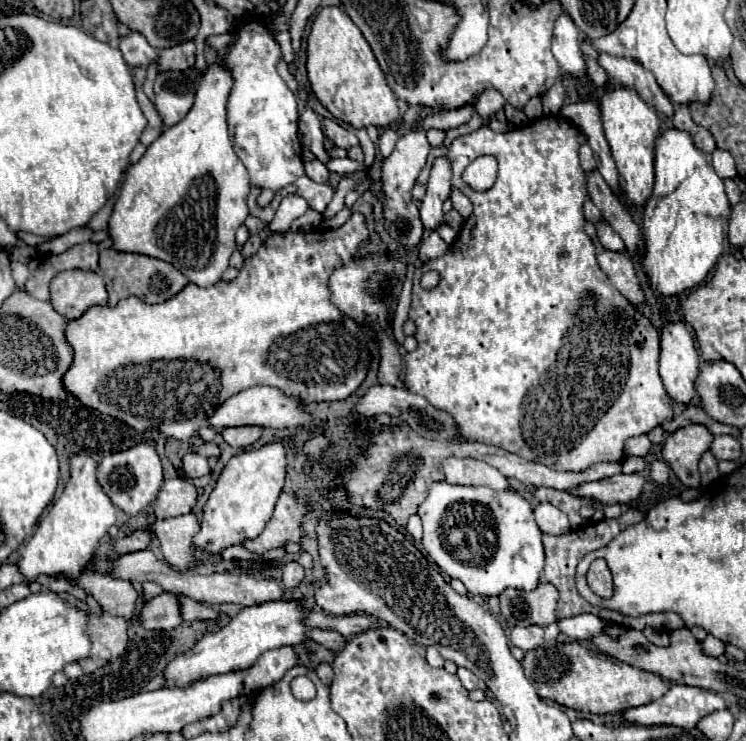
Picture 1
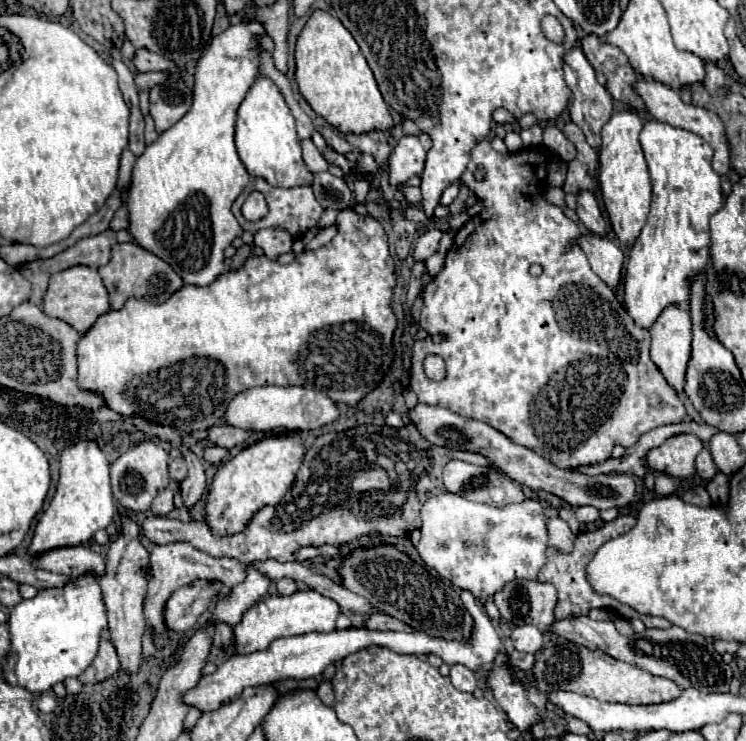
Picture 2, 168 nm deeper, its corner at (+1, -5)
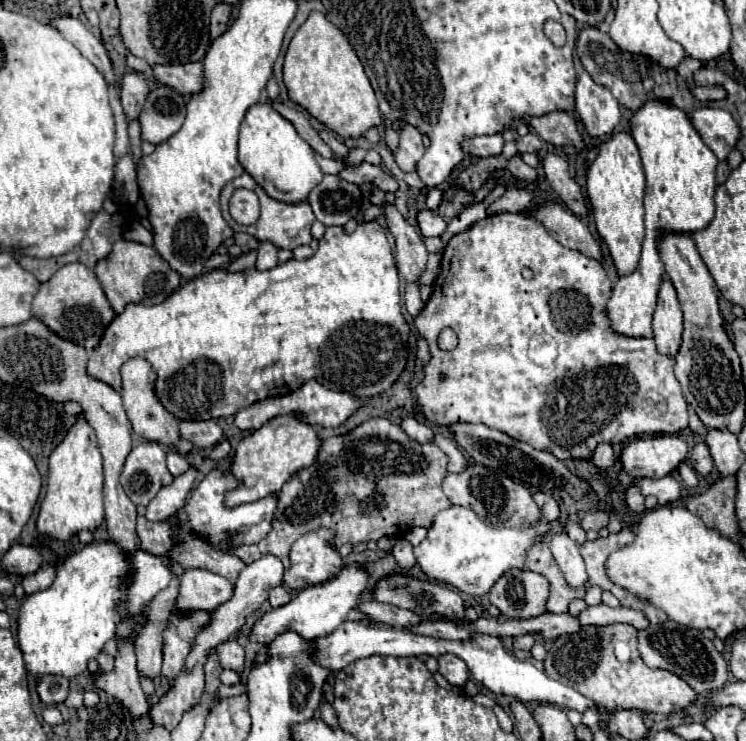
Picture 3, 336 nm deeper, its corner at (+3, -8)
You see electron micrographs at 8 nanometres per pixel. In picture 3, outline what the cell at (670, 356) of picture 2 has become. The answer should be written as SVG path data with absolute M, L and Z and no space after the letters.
M664 278L664 288L660 288L658 294L658 308L654 312L652 330L656 350L674 358L682 344L682 310L676 298L676 290L668 278Z

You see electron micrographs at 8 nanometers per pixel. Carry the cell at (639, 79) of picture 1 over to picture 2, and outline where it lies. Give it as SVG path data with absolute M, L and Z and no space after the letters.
M640 79L636 85L634 85L636 93L644 99L646 103L646 109L648 113L658 119L658 121L666 121L674 127L680 127L680 129L686 129L686 131L692 131L696 135L700 135L704 141L708 141L708 145L714 149L714 159L712 159L712 167L718 175L726 175L730 171L730 145L728 145L728 139L726 139L726 131L724 131L724 123L722 119L714 113L714 111L708 111L704 107L696 107L696 105L688 105L680 99L678 91L674 91L672 87L668 85L662 85L658 81L646 81L646 79Z

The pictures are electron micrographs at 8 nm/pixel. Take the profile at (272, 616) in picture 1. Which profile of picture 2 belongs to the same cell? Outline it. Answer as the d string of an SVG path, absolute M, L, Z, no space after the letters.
M306 589L306 591L296 591L290 597L266 597L262 601L258 601L256 605L252 605L242 621L234 627L234 639L236 639L236 651L240 655L246 653L254 653L254 651L262 651L266 649L274 639L280 637L292 637L292 635L304 635L304 633L312 633L312 631L320 631L320 633L330 633L336 629L336 619L340 615L340 607L334 599L328 599L324 595L320 595L314 589Z

